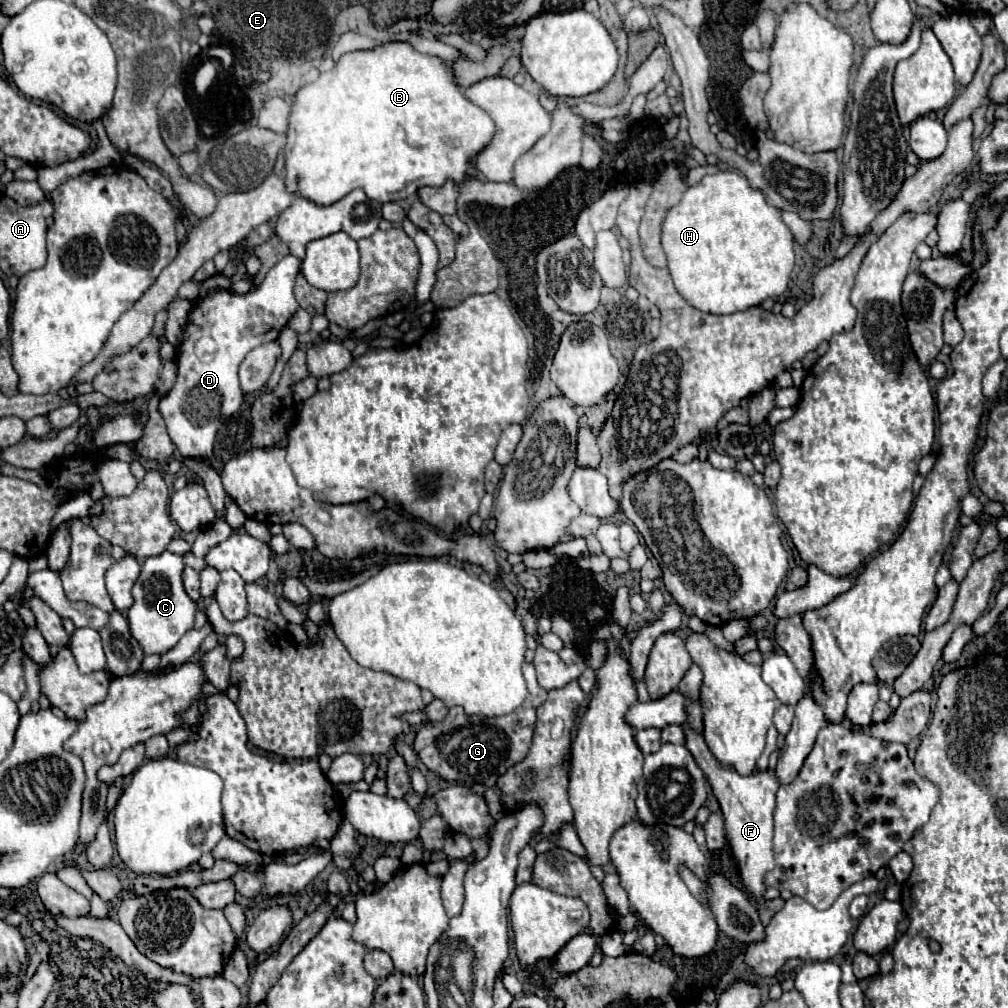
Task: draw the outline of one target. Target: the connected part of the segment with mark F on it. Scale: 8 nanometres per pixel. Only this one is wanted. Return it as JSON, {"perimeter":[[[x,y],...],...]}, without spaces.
{"perimeter":[[[684,726],[686,734],[686,748],[692,752],[696,762],[700,764],[702,772],[706,774],[714,796],[720,802],[724,820],[726,820],[726,838],[730,842],[732,854],[738,862],[738,874],[740,880],[752,898],[760,898],[766,892],[764,876],[774,868],[774,858],[772,858],[772,812],[774,812],[774,798],[778,790],[778,780],[774,772],[752,772],[750,776],[740,776],[734,768],[722,766],[706,746],[704,738],[692,730],[690,726]]]}

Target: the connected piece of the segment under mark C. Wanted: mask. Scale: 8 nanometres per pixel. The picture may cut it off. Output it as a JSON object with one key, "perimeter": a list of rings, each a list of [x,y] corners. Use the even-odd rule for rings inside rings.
{"perimeter":[[[162,552],[158,556],[150,556],[142,564],[142,572],[132,588],[134,604],[128,608],[126,618],[130,624],[132,636],[138,640],[142,652],[150,654],[166,654],[172,650],[180,638],[194,628],[196,616],[196,602],[192,602],[182,586],[182,570],[184,570],[184,556]]]}

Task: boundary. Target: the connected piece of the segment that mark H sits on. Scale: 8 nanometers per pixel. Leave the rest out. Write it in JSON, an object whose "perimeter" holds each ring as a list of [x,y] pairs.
{"perimeter":[[[734,170],[708,174],[684,192],[680,204],[670,208],[664,218],[662,248],[680,296],[684,296],[696,310],[716,316],[742,312],[760,306],[766,298],[778,298],[786,292],[794,268],[794,236],[782,222],[780,210],[770,206],[764,194],[752,190],[748,180]]]}

